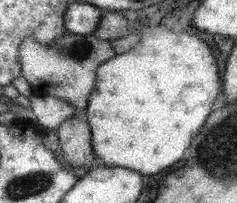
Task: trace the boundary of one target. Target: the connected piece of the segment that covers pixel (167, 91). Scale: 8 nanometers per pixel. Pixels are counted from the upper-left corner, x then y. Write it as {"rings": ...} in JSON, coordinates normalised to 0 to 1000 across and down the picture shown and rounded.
{"rings":[[[688,118],[637,128],[578,172],[586,207],[561,241],[485,271],[418,335],[409,424],[350,581],[388,650],[397,764],[426,778],[443,818],[561,833],[603,867],[637,867],[730,818],[789,759],[814,670],[831,670],[873,571],[899,552],[890,532],[932,443],[932,384],[899,246],[840,177],[747,167]]]}

